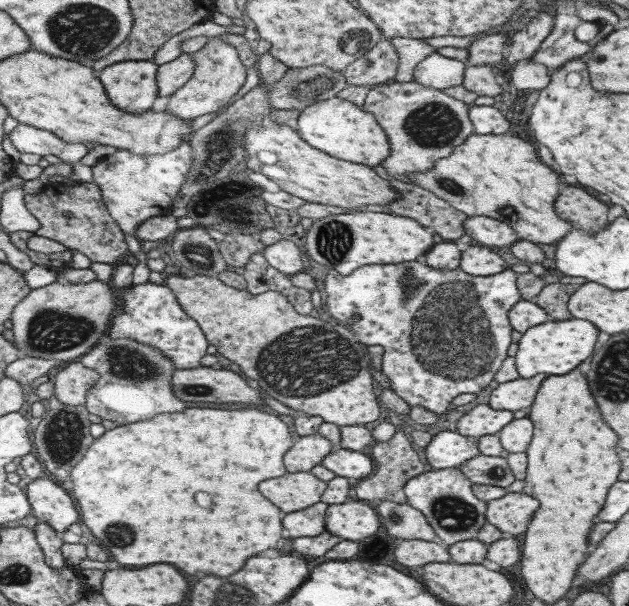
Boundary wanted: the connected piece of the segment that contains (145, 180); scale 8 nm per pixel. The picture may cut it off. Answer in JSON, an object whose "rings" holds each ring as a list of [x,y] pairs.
{"rings":[[[184,137],[181,141],[182,143],[179,143],[177,147],[161,155],[135,155],[130,151],[117,149],[112,155],[108,155],[91,166],[92,183],[98,185],[104,207],[126,235],[134,236],[136,227],[150,217],[170,215],[170,203],[178,196],[180,187],[185,183],[190,167],[192,167],[192,158],[190,157],[194,155],[189,137]]]}

